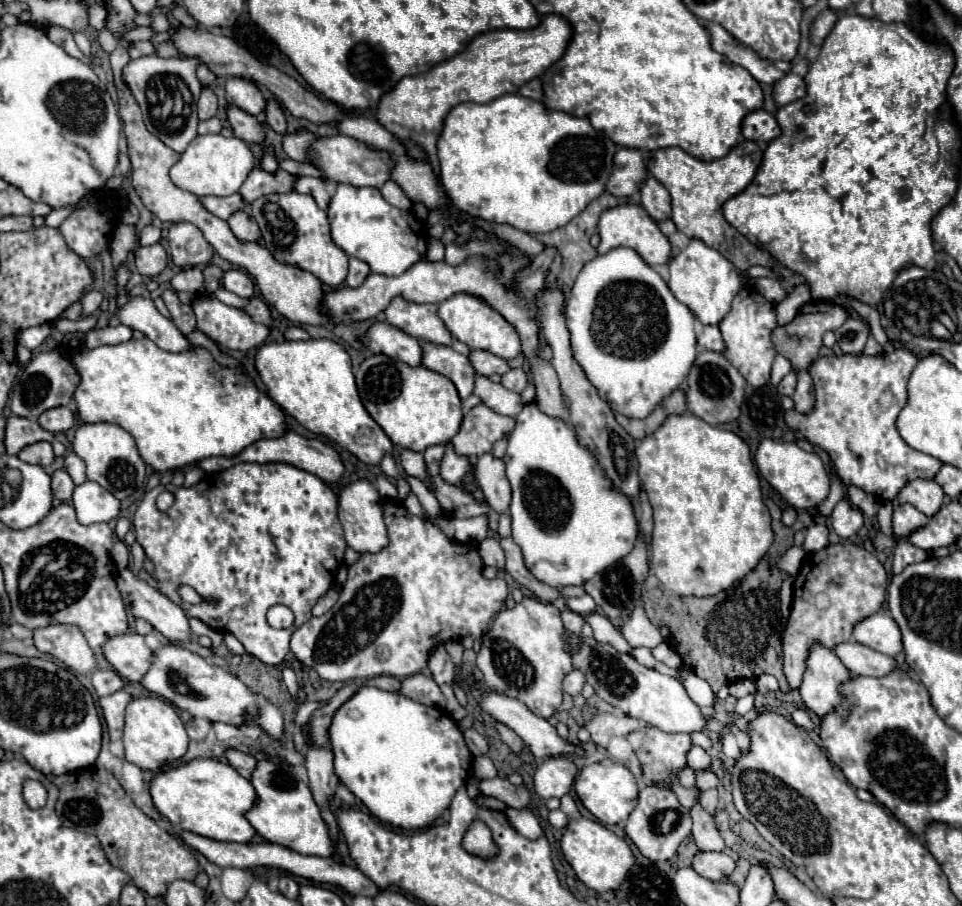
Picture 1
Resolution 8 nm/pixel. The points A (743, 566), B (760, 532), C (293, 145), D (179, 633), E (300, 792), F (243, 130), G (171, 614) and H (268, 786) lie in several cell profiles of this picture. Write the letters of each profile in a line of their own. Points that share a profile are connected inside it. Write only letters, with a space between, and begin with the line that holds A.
A B
C
D G
E H
F

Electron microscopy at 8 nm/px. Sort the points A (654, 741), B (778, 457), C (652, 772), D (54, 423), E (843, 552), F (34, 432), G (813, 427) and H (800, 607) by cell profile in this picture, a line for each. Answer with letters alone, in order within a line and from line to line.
A C
B
D
E H
F
G

